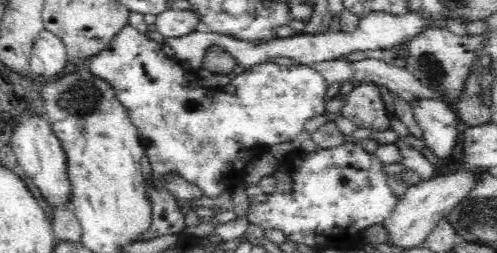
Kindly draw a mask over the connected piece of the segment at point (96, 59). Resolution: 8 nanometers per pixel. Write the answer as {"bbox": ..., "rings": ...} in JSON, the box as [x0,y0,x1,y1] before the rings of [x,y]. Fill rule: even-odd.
{"bbox":[82,24,327,197],"rings":[[[130,24],[119,30],[107,48],[82,63],[95,77],[108,83],[116,98],[125,106],[131,123],[139,132],[157,184],[167,174],[175,173],[199,187],[205,197],[217,197],[244,183],[245,167],[259,151],[276,143],[291,142],[303,133],[307,119],[325,113],[327,81],[313,66],[280,66],[266,61],[238,70],[238,76],[232,81],[236,85],[234,94],[225,91],[213,93],[208,87],[199,85],[194,70],[176,62],[173,57],[167,57],[161,44],[152,41]]]}

